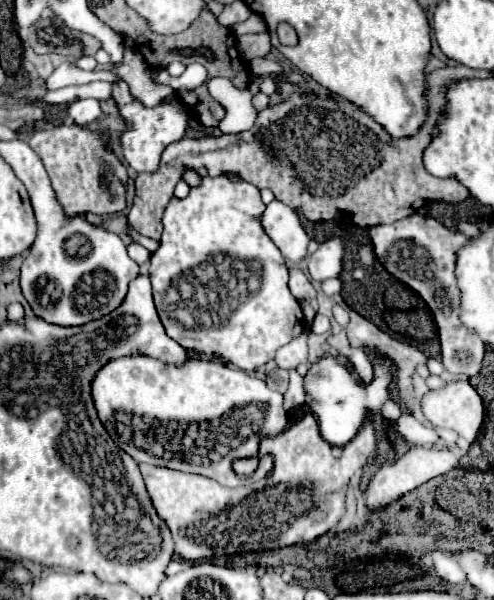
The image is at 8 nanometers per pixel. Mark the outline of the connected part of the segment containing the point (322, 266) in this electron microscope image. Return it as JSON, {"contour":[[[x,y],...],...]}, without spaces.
{"contour":[[[331,237],[319,249],[307,259],[309,261],[309,275],[315,281],[325,281],[331,277],[337,277],[341,273],[341,261],[343,261],[343,239]]]}

